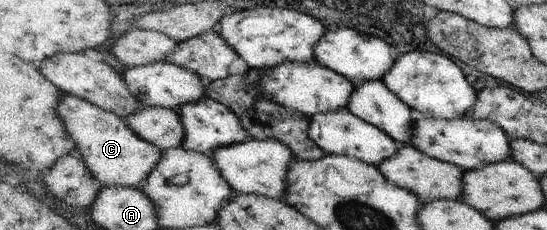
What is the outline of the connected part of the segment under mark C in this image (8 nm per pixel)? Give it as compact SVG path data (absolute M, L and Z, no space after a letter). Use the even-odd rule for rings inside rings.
M63 94L63 100L59 102L59 116L67 124L71 138L78 142L75 154L85 160L93 176L105 187L140 188L164 154L162 149L143 140L118 113L109 112L75 94Z

